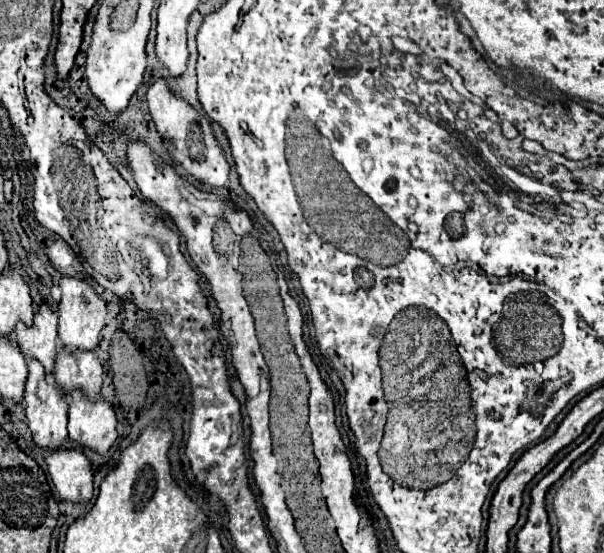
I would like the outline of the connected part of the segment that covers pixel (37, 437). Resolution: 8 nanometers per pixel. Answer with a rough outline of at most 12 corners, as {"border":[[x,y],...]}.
{"border":[[29,362],[25,414],[39,448],[67,440],[67,400]]}

